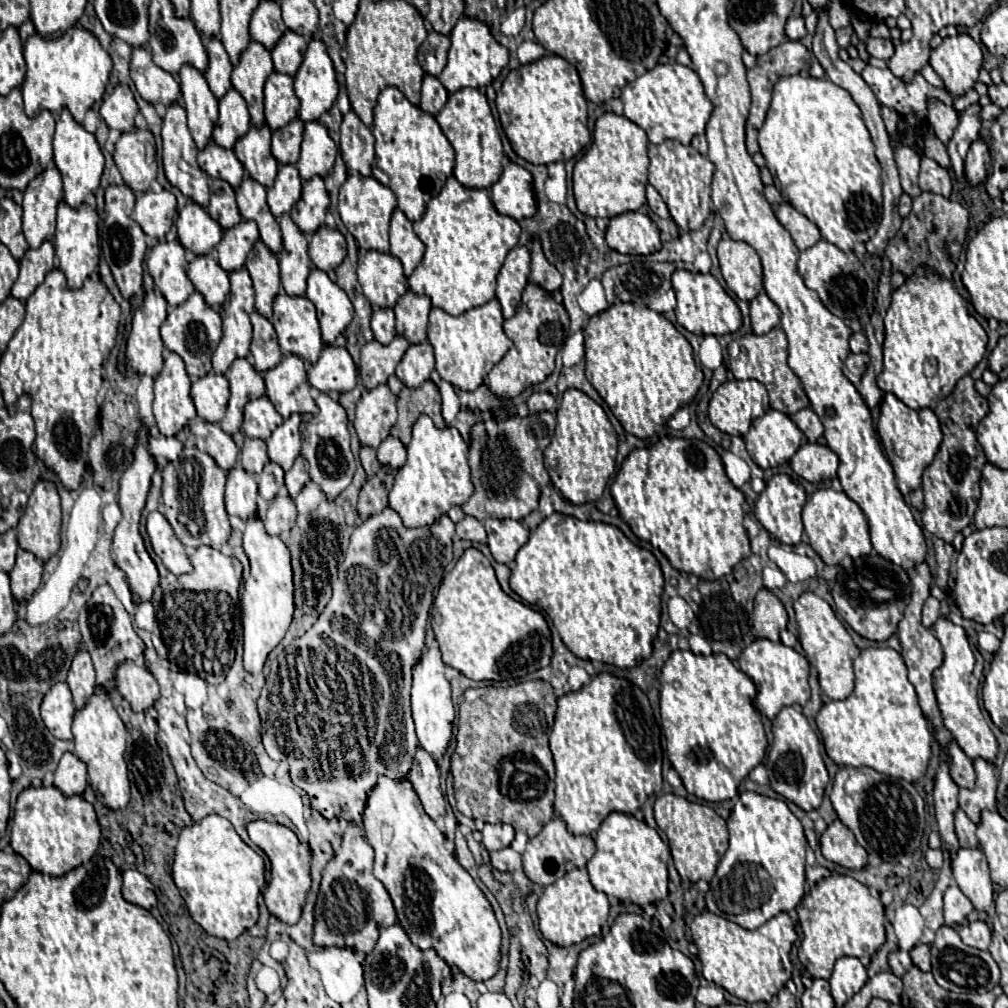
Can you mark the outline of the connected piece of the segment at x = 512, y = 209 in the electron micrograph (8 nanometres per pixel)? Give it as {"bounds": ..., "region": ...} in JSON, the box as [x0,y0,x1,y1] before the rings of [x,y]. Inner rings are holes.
{"bounds":[491,162,537,220],"region":[[[509,162],[499,182],[495,182],[491,188],[491,200],[499,214],[507,214],[515,220],[535,216],[537,204],[533,196],[531,174],[525,168]]]}

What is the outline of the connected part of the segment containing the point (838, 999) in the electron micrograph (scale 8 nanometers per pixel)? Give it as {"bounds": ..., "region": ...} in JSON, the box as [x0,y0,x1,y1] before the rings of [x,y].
{"bounds":[829,956,867,1006],"region":[[[845,956],[835,962],[835,970],[829,978],[831,996],[837,1006],[845,1006],[867,982],[867,970],[859,958]]]}

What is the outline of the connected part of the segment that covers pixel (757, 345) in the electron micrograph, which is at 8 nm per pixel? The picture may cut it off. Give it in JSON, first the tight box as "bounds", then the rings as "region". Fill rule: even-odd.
{"bounds":[729,326,809,416],"region":[[[779,326],[767,332],[765,336],[747,334],[739,340],[733,340],[729,344],[729,370],[737,380],[759,380],[769,392],[773,410],[779,410],[787,416],[795,416],[799,410],[809,408],[809,398],[803,392],[799,378],[787,366],[787,338]]]}

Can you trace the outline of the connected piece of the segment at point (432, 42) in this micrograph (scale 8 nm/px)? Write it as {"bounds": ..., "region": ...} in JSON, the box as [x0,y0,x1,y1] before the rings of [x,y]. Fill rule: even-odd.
{"bounds":[417,32,451,76],"region":[[[429,32],[429,36],[425,38],[425,42],[421,44],[419,52],[417,52],[417,60],[423,66],[425,74],[431,76],[439,76],[443,66],[447,64],[447,50],[449,50],[451,42],[447,36],[437,34],[437,32]]]}

